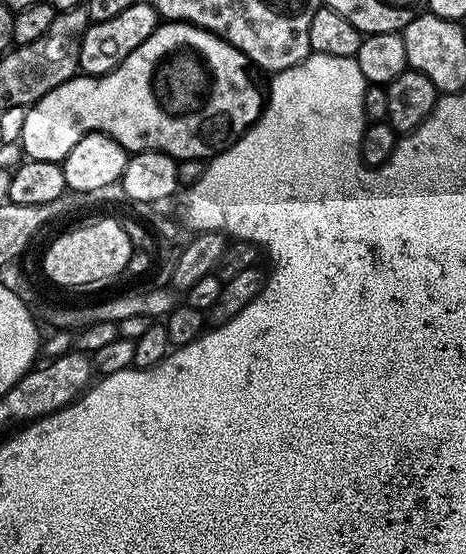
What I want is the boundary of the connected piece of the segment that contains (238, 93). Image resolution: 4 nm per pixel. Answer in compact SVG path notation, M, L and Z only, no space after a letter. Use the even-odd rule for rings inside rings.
M163 22L153 30L153 34L149 34L149 38L145 38L145 42L141 42L141 46L137 46L137 50L133 50L133 54L129 54L129 58L125 58L125 62L121 62L121 66L117 66L109 74L104 76L76 74L61 86L49 90L49 94L45 94L45 98L41 98L36 104L30 105L25 114L25 127L21 130L19 144L21 149L23 148L24 157L27 160L62 162L69 154L69 150L73 150L73 146L77 146L77 142L81 142L81 138L85 138L90 132L104 132L106 136L112 136L122 148L126 148L131 154L136 152L164 152L179 160L203 160L204 158L218 156L220 152L226 152L232 144L239 141L240 136L259 119L265 107L265 92L264 89L263 92L259 89L254 74L256 75L247 56L241 54L241 50L234 48L223 37L204 28L198 28L196 24Z

